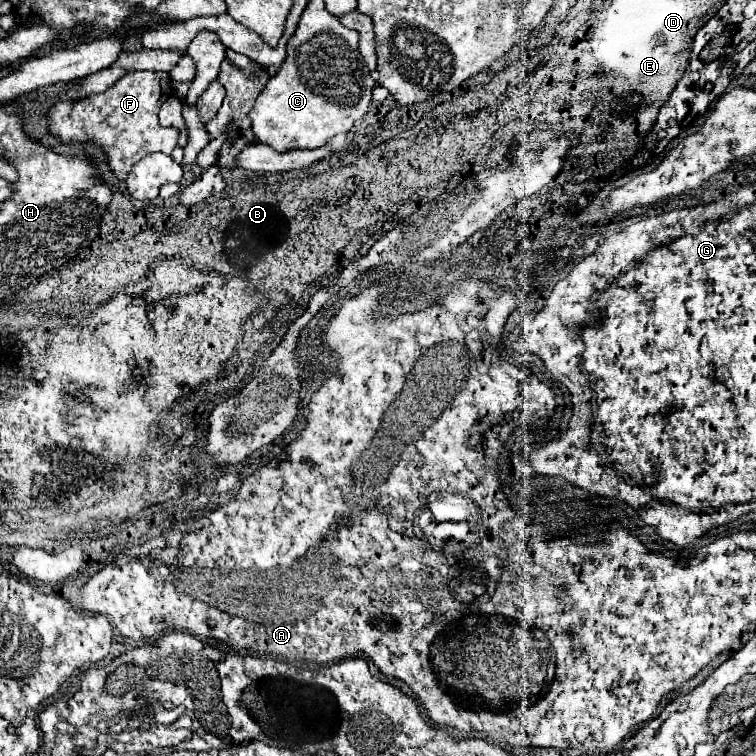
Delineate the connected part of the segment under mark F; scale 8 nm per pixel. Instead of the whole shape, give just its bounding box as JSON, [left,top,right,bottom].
[47,72,179,180]

